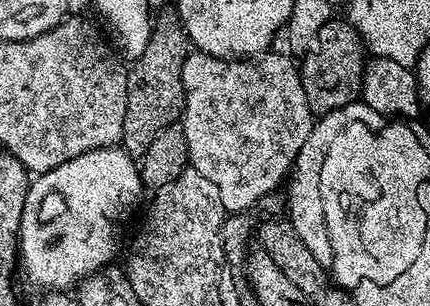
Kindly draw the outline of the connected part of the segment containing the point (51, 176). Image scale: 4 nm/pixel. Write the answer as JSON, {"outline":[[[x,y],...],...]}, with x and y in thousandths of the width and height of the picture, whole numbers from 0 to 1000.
{"outline":[[[277,474],[188,500],[188,513],[170,513],[102,572],[81,572],[63,624],[44,752],[49,899],[53,886],[56,905],[91,938],[165,944],[219,886],[251,869],[277,807],[286,739],[302,722],[333,634],[337,614],[323,575],[321,529]]]}

